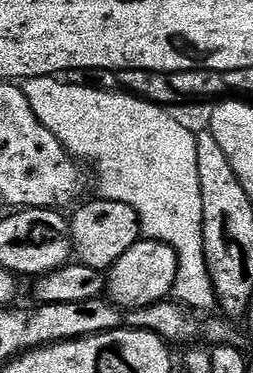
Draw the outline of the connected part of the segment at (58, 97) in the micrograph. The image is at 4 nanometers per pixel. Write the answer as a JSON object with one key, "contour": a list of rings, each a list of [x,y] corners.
{"contour":[[[58,77],[29,78],[21,89],[29,108],[61,140],[61,144],[80,163],[95,166],[95,186],[98,197],[129,204],[139,217],[139,228],[144,239],[164,242],[177,252],[177,280],[173,298],[191,312],[216,309],[215,280],[207,271],[207,245],[203,243],[203,205],[201,204],[201,180],[197,176],[197,134],[182,126],[171,115],[170,109],[145,102],[134,94],[97,90],[94,86],[71,86]]]}

